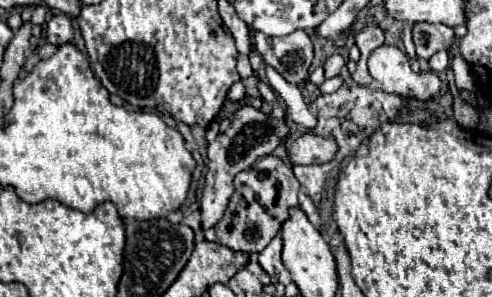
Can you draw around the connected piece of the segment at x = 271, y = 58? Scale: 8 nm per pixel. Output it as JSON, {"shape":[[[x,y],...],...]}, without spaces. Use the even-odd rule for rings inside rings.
{"shape":[[[254,31],[254,43],[264,61],[272,65],[286,81],[302,85],[308,79],[308,67],[314,53],[306,31],[294,31],[286,37],[268,37],[262,31]]]}

